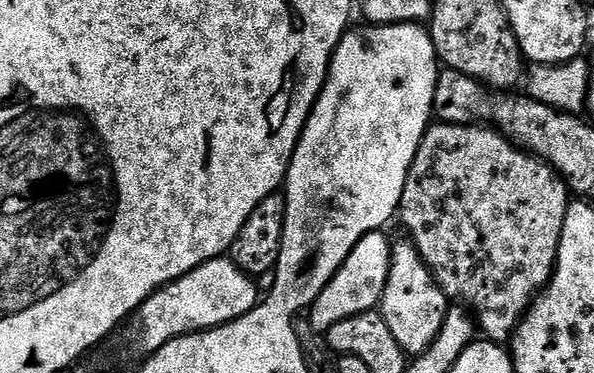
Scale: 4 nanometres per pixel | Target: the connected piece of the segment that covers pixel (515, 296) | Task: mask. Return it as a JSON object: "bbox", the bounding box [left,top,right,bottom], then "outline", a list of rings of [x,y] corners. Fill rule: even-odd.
{"bbox":[398,124,569,344],"outline":[[[435,124],[423,137],[423,142],[417,148],[417,156],[413,156],[413,164],[407,173],[405,188],[401,192],[398,221],[403,221],[407,229],[406,237],[417,248],[417,252],[425,260],[427,267],[435,278],[435,283],[443,289],[452,303],[458,304],[473,312],[473,317],[484,339],[500,344],[506,343],[518,328],[531,303],[538,298],[539,293],[547,287],[547,281],[555,271],[555,261],[559,258],[561,234],[565,228],[565,216],[569,205],[569,191],[563,177],[541,158],[519,149],[514,142],[504,138],[498,130],[488,128],[483,124],[474,126],[449,126]]]}

